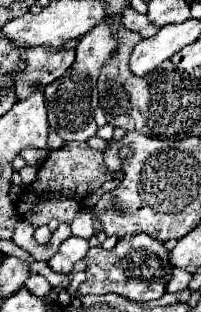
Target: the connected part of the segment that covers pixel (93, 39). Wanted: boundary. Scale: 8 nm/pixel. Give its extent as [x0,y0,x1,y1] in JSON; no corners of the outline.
[44,19,118,141]

